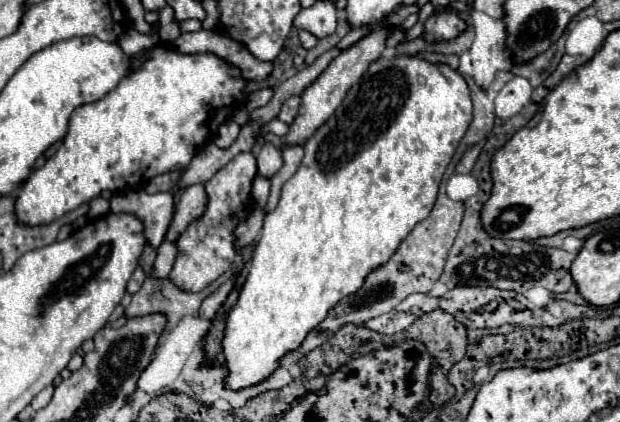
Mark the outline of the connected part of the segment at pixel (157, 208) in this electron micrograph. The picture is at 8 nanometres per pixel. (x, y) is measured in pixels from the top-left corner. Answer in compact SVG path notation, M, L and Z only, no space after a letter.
M129 190L129 194L117 194L111 200L111 212L135 212L143 222L145 222L145 230L147 230L147 240L153 248L159 248L159 244L165 238L169 220L173 216L173 196L169 192L157 192L157 194L149 194L145 190Z

